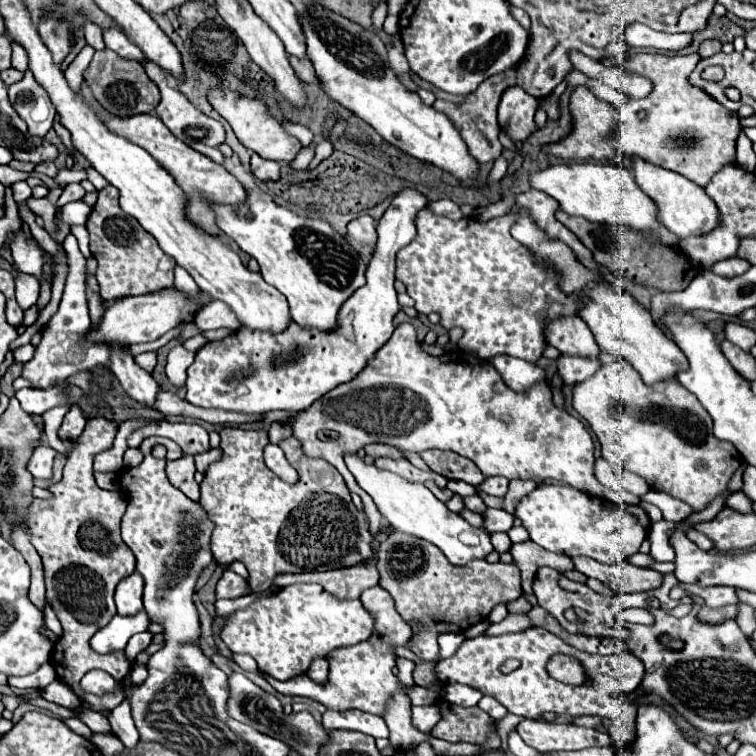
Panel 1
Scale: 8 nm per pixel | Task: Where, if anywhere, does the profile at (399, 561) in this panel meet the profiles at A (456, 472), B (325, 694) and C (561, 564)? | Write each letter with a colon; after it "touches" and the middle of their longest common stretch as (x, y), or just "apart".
A: apart
B: touches (394, 604)
C: touches (519, 573)

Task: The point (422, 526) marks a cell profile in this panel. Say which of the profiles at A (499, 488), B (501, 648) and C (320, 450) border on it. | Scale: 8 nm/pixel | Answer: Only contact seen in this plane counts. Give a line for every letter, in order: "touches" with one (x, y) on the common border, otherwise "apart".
A: apart
B: apart
C: touches (349, 470)

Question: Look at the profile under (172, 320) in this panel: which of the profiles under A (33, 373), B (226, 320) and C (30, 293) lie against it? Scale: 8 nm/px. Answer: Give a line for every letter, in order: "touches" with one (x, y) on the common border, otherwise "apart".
A: touches (94, 339)
B: touches (202, 309)
C: apart

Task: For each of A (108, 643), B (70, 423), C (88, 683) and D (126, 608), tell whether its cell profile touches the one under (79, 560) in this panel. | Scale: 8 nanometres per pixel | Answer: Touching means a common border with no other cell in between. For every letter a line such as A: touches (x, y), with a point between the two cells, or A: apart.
A: touches (97, 632)
B: touches (82, 431)
C: touches (105, 692)
D: touches (116, 587)

